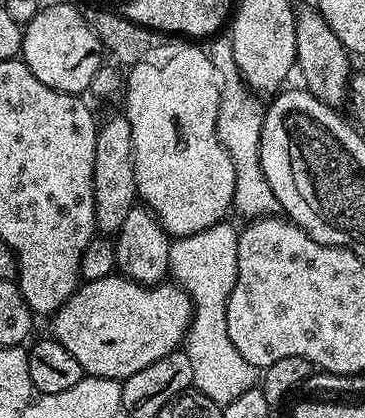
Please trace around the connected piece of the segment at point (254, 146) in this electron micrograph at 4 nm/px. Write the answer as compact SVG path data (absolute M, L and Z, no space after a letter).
M226 84L221 90L221 106L217 116L217 138L231 155L231 163L235 167L233 209L241 212L245 219L256 219L278 208L275 195L265 181L264 175L261 174L259 147L261 146L263 105L257 102L260 100L244 84L229 84Z

